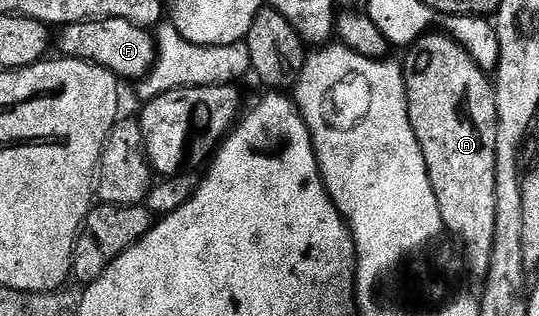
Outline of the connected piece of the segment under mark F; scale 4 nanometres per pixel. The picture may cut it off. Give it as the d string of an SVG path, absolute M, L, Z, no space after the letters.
M108 16L93 20L80 20L64 25L59 38L60 52L66 59L85 60L107 68L120 81L138 82L155 65L155 37L142 24L134 24L125 18Z

